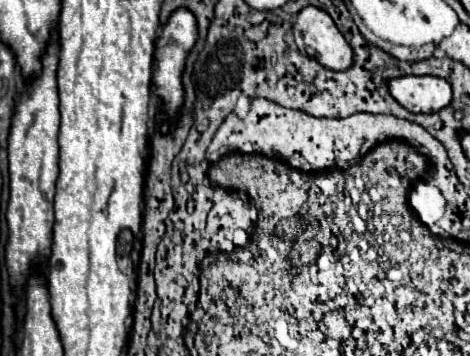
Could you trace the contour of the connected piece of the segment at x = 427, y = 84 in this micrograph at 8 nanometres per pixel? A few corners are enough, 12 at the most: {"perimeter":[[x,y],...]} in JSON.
{"perimeter":[[402,76],[390,94],[410,112],[432,114],[452,102],[436,76]]}

